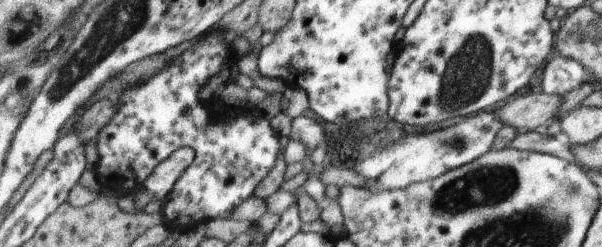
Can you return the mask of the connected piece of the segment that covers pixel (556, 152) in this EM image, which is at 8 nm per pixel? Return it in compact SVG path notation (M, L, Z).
M543 130L526 132L525 134L518 133L514 142L510 144L510 148L547 153L578 165L578 160L576 160L574 152L570 150L570 146L567 145L565 139L547 136Z

